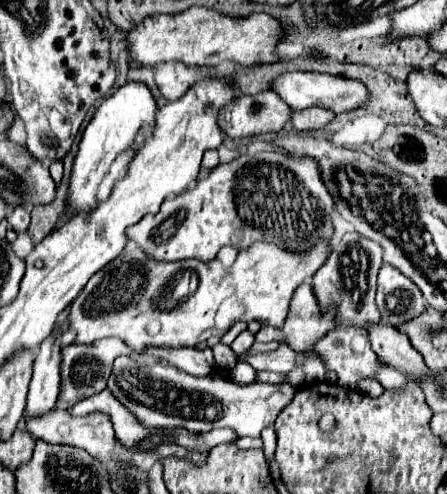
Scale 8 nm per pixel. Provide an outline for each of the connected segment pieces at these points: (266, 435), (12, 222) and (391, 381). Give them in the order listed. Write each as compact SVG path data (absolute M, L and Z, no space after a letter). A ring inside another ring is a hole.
M269 426L269 428L265 428L265 430L263 430L261 440L263 440L265 460L267 460L267 462L271 462L271 460L273 460L273 452L275 452L275 430L273 430L273 426Z
M17 206L13 210L13 214L9 216L9 226L15 230L15 232L25 232L29 228L29 222L31 222L31 214L27 208L23 206Z
M393 368L381 370L381 374L379 374L376 379L379 380L387 390L403 390L405 384L407 384L405 376L399 374L399 372L395 372Z

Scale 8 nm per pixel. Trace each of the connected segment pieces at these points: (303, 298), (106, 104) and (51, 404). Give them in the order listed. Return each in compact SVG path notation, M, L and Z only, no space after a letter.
M301 284L291 300L289 316L283 324L283 328L263 326L255 338L257 342L271 342L271 340L285 340L293 350L305 352L313 348L321 340L323 334L327 334L331 328L335 328L335 316L329 312L323 312L319 308L319 300L315 300L315 292L311 292L311 284Z
M127 82L103 100L83 130L69 178L65 212L71 212L73 216L79 212L91 212L91 208L97 208L101 200L111 196L115 182L127 176L135 152L139 152L139 148L151 138L151 132L155 132L155 116L157 102L145 82Z
M49 336L43 340L35 364L33 364L33 380L27 394L27 406L25 406L25 418L43 416L45 412L51 412L55 408L55 400L59 394L59 344L55 336Z

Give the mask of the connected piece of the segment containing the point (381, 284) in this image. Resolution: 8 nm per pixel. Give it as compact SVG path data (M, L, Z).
M383 264L379 270L377 282L377 308L381 312L381 320L391 326L399 326L425 310L423 294L419 286L403 276L397 268Z

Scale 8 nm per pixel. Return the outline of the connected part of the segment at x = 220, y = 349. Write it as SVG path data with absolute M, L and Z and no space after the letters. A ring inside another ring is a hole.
M215 342L213 346L213 352L215 352L215 362L219 364L219 366L235 366L237 364L237 354L229 348L229 346L225 346L225 344L221 344L221 342Z

